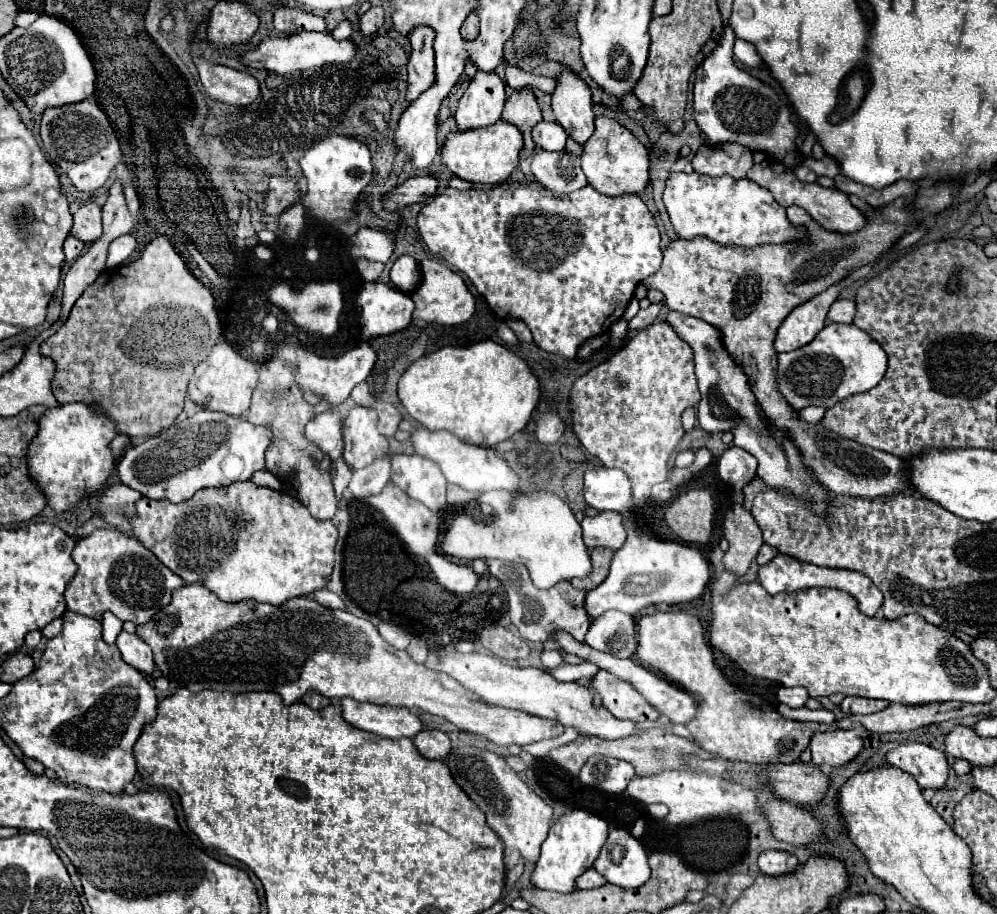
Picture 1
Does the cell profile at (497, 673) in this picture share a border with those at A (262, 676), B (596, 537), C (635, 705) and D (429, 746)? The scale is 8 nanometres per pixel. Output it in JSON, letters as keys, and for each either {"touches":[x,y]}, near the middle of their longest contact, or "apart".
{"A":{"touches":[479,697]},"B":"apart","C":{"touches":[615,716]},"D":"apart"}

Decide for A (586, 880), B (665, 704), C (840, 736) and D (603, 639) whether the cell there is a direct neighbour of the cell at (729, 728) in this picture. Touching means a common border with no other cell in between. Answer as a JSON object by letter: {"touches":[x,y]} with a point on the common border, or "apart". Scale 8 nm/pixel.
{"A":"apart","B":{"touches":[661,675]},"C":{"touches":[816,732]},"D":{"touches":[636,636]}}

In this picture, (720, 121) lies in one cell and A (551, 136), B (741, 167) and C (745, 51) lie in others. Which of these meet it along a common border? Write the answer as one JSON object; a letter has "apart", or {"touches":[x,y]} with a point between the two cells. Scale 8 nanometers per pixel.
{"A":"apart","B":{"touches":[734,143]},"C":{"touches":[732,52]}}

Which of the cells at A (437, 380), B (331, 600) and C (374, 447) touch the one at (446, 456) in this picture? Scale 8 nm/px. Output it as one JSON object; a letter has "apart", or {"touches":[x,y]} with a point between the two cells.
{"A":{"touches":[458,437]},"B":"apart","C":"apart"}

